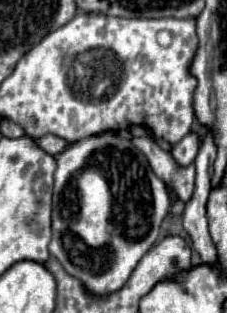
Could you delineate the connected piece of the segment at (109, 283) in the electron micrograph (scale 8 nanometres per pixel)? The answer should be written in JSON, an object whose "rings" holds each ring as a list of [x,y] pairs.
{"rings":[[[115,130],[91,134],[69,144],[57,154],[55,188],[53,188],[53,238],[49,254],[59,260],[67,274],[79,278],[93,296],[109,296],[121,290],[143,254],[155,244],[163,218],[171,210],[171,198],[165,184],[157,180],[145,154],[133,146],[133,140],[121,138]]]}

